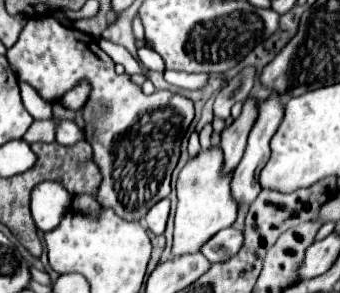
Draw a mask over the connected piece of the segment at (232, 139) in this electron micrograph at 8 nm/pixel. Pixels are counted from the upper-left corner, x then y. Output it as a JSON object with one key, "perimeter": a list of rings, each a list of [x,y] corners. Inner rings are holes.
{"perimeter":[[[249,96],[243,102],[243,112],[241,116],[223,130],[221,134],[221,148],[225,154],[225,170],[231,172],[233,168],[237,168],[237,164],[243,158],[245,152],[245,144],[247,144],[247,136],[251,126],[255,124],[257,118],[257,98]]]}

